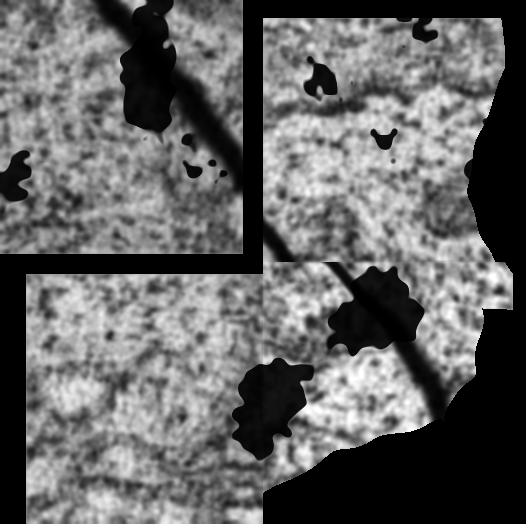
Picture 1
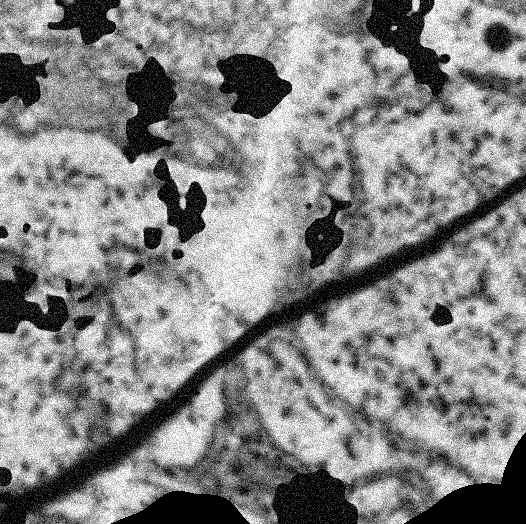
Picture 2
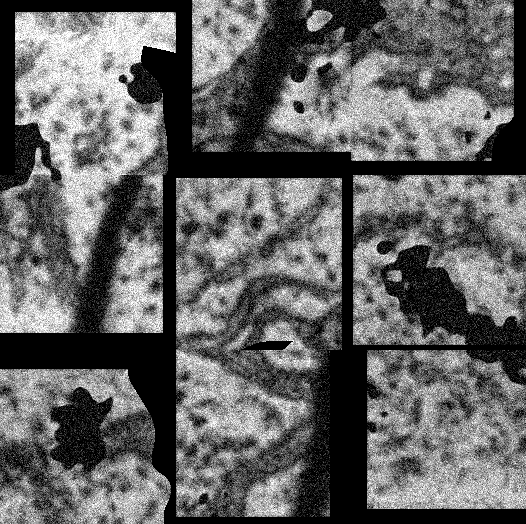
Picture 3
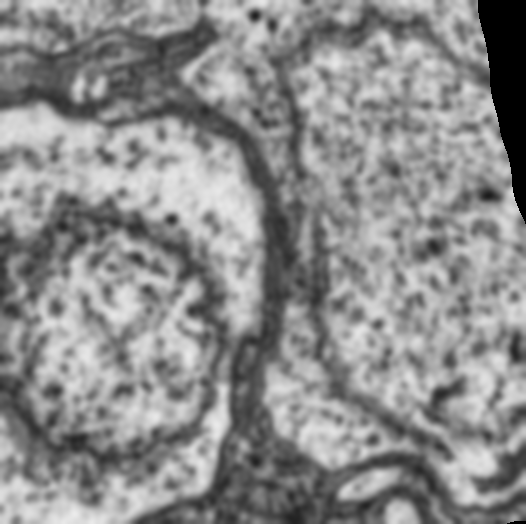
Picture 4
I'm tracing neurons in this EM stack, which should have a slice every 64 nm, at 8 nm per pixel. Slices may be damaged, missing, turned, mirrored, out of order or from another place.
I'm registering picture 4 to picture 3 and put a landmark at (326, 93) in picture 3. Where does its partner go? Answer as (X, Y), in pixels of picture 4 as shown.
(86, 489)

